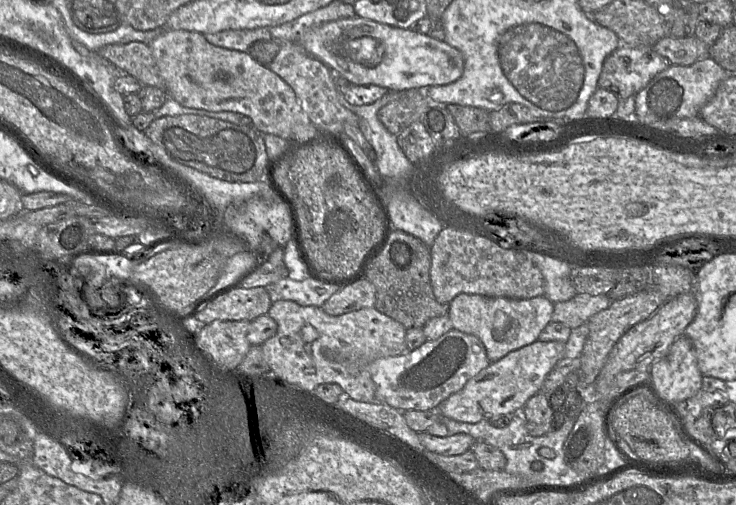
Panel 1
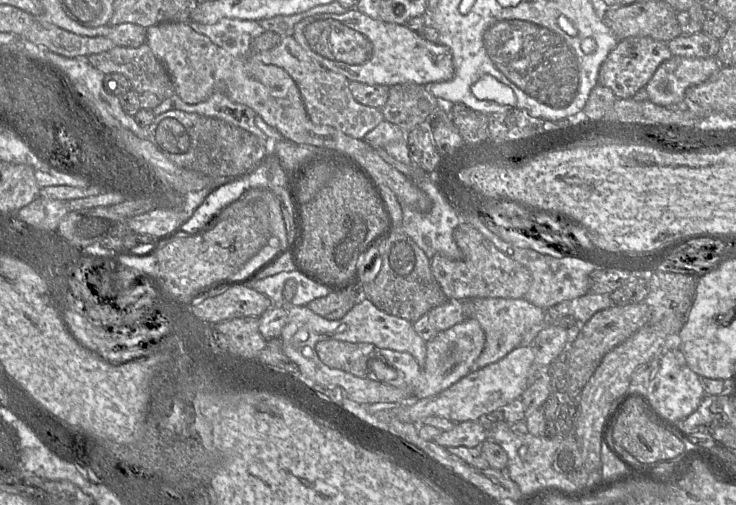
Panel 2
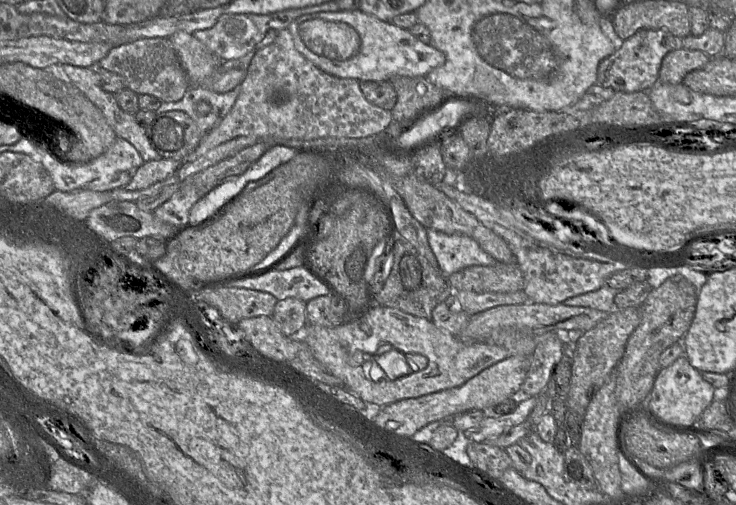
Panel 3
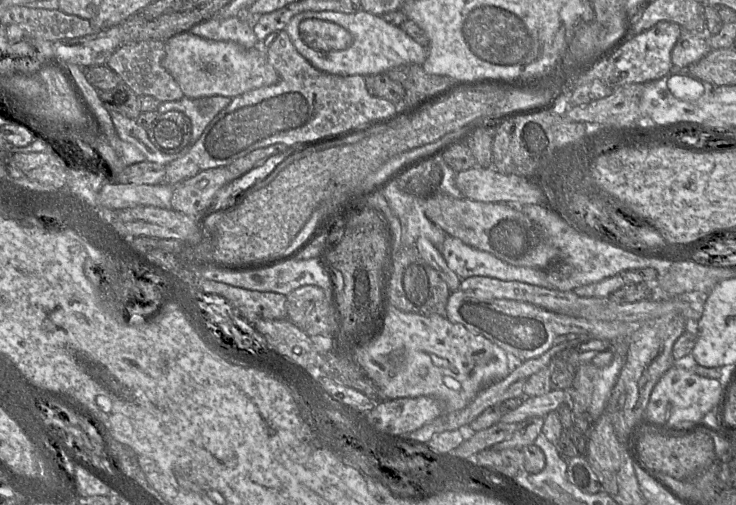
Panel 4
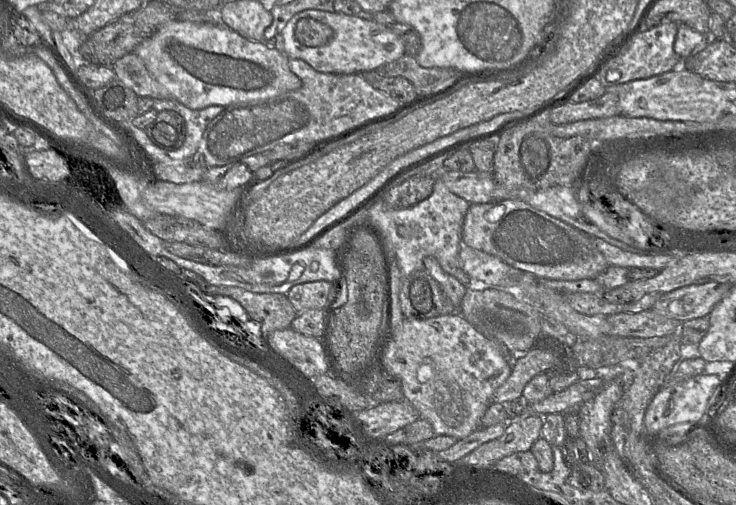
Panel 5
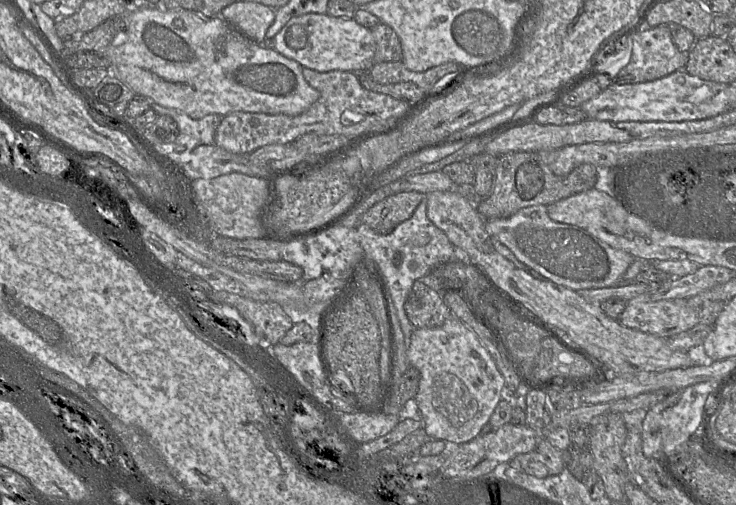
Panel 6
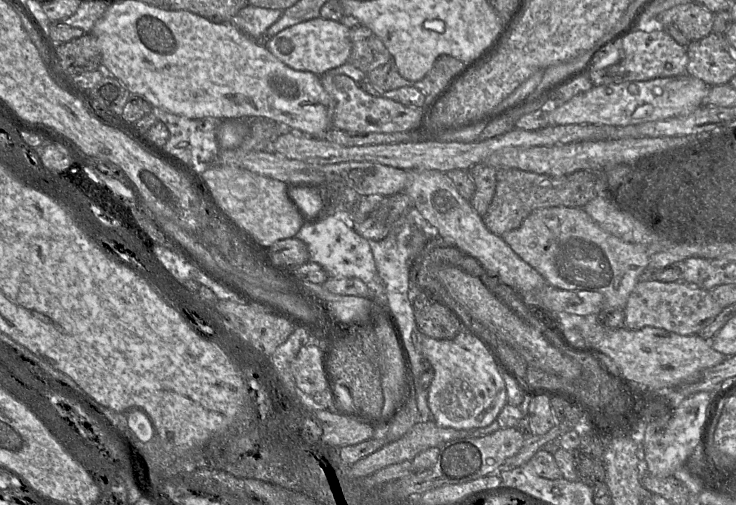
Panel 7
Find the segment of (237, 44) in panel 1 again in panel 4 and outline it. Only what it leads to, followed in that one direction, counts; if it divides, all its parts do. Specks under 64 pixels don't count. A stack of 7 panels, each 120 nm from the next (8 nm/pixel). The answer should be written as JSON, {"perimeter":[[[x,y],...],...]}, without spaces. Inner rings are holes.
{"perimeter":[[[238,16],[227,19],[211,18],[193,26],[189,31],[208,40],[233,41],[245,48],[253,48],[258,42],[252,27]]]}

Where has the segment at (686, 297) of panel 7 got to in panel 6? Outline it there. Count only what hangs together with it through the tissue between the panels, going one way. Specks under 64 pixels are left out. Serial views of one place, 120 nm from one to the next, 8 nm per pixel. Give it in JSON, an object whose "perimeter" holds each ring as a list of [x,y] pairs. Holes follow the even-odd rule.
{"perimeter":[[[641,294],[627,301],[618,321],[625,327],[669,338],[699,324],[699,309],[690,308],[688,298],[650,301]]]}

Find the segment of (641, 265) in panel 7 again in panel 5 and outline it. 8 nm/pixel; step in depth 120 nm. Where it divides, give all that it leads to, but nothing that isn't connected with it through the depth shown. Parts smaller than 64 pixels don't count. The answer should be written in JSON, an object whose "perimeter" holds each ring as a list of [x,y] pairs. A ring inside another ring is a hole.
{"perimeter":[[[503,200],[500,202],[490,202],[490,203],[482,203],[482,204],[471,204],[466,215],[464,218],[464,223],[462,227],[462,242],[468,245],[471,248],[483,251],[485,253],[488,253],[490,255],[496,256],[506,262],[507,264],[511,265],[512,267],[522,270],[522,271],[527,271],[529,273],[534,274],[537,277],[543,277],[543,278],[548,278],[548,279],[555,279],[555,280],[580,280],[580,279],[595,279],[601,272],[603,272],[607,267],[607,262],[603,255],[599,252],[599,250],[595,247],[595,245],[592,242],[592,235],[589,235],[583,231],[580,231],[579,229],[557,219],[549,214],[538,210],[534,208],[533,206],[527,204],[524,201],[521,200]],[[495,205],[502,205],[505,207],[505,211],[503,215],[494,222],[491,222],[487,219],[487,212],[496,207]]]}

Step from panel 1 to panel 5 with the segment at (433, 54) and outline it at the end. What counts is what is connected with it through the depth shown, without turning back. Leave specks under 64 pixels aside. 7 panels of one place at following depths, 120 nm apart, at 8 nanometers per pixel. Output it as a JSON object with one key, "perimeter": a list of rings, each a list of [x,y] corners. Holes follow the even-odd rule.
{"perimeter":[[[308,9],[295,14],[281,31],[283,53],[302,59],[323,73],[354,74],[376,70],[383,64],[401,58],[405,44],[387,25],[379,24],[367,15],[346,15]]]}

